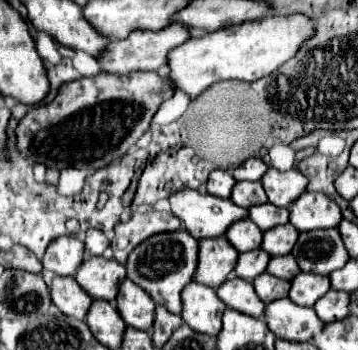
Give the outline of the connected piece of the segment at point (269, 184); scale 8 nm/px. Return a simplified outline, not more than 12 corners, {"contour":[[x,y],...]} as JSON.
{"contour":[[269,169],[261,183],[269,203],[289,207],[307,187],[297,169]]}

